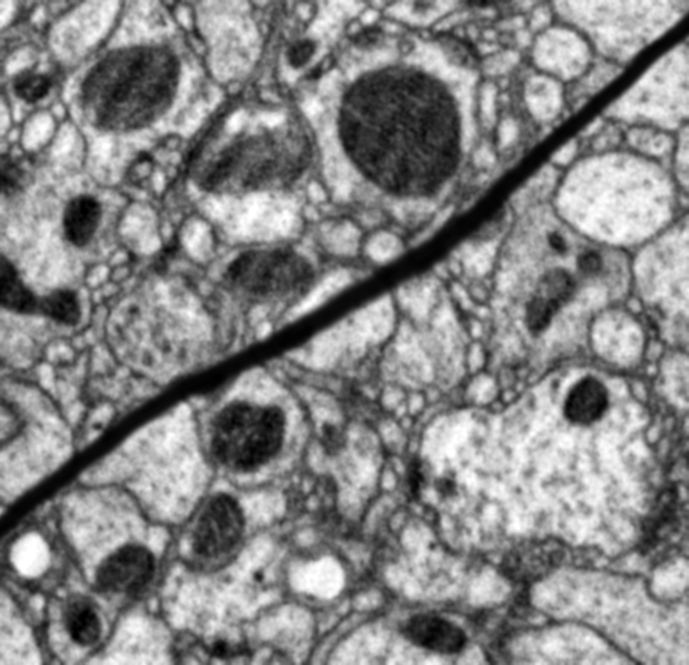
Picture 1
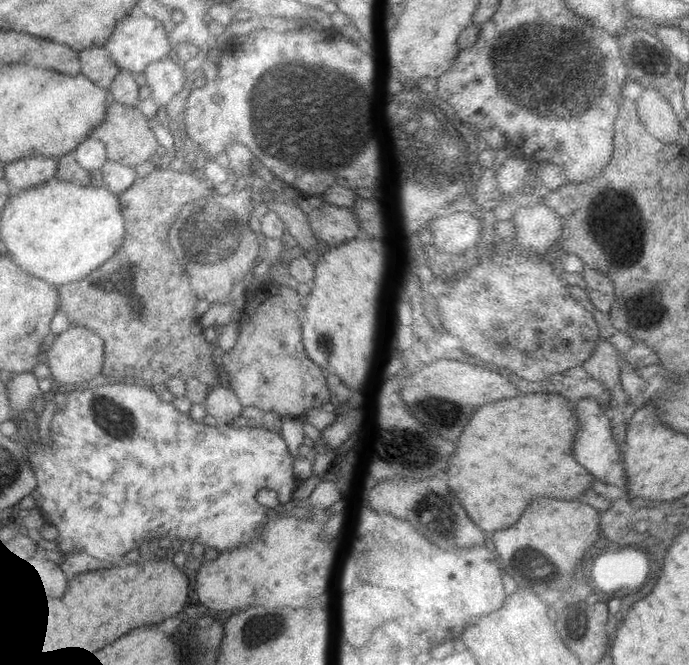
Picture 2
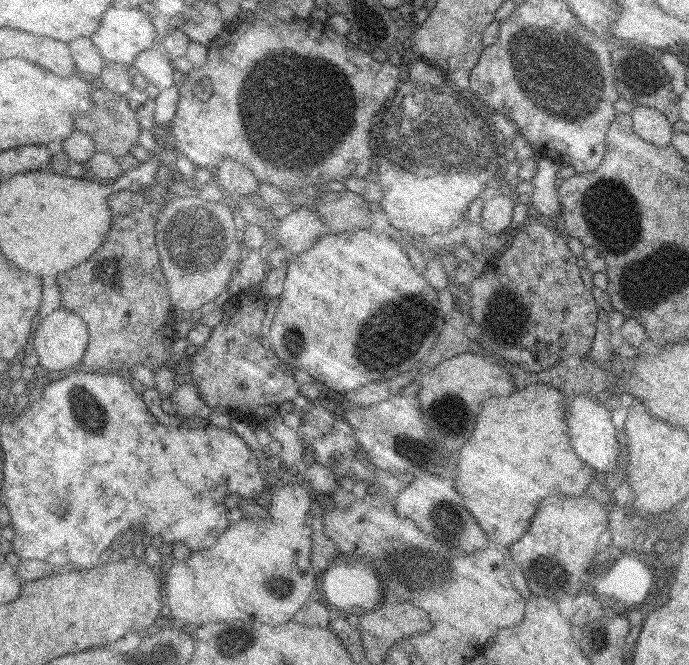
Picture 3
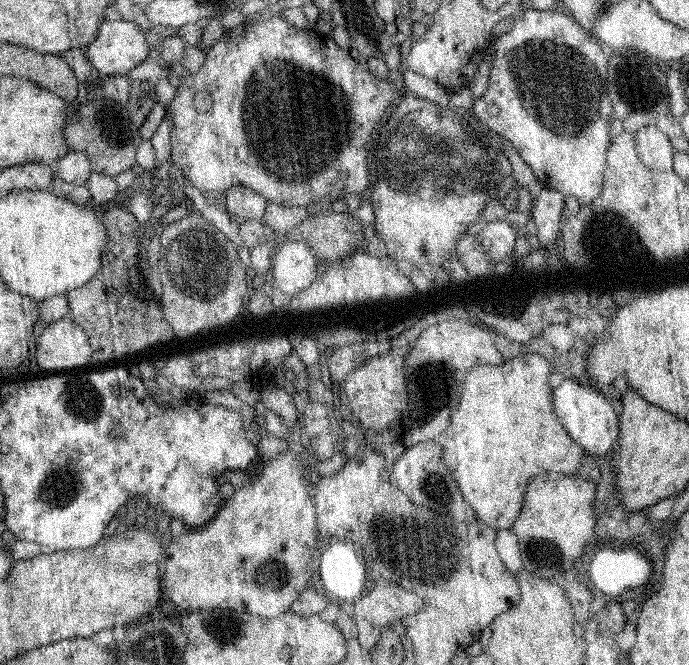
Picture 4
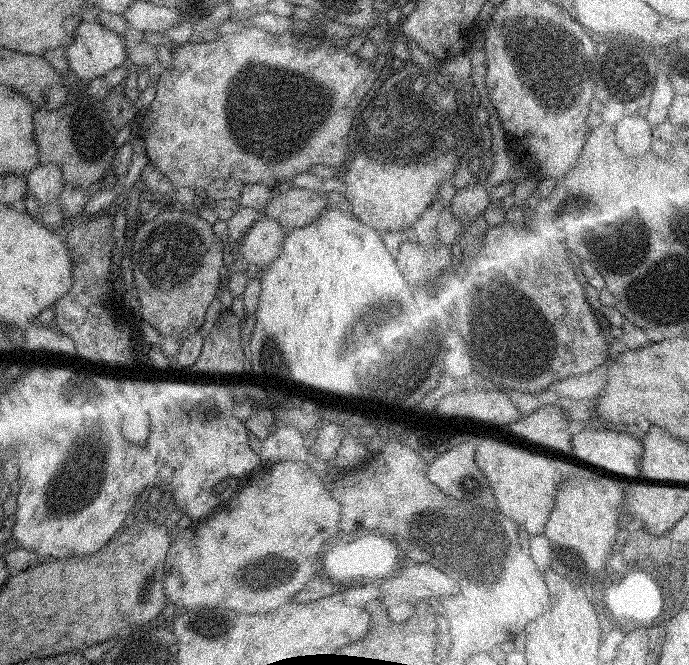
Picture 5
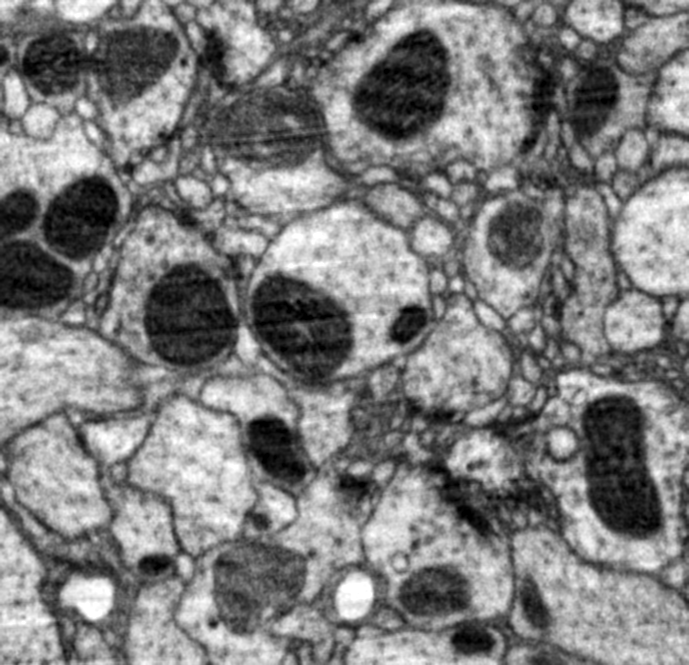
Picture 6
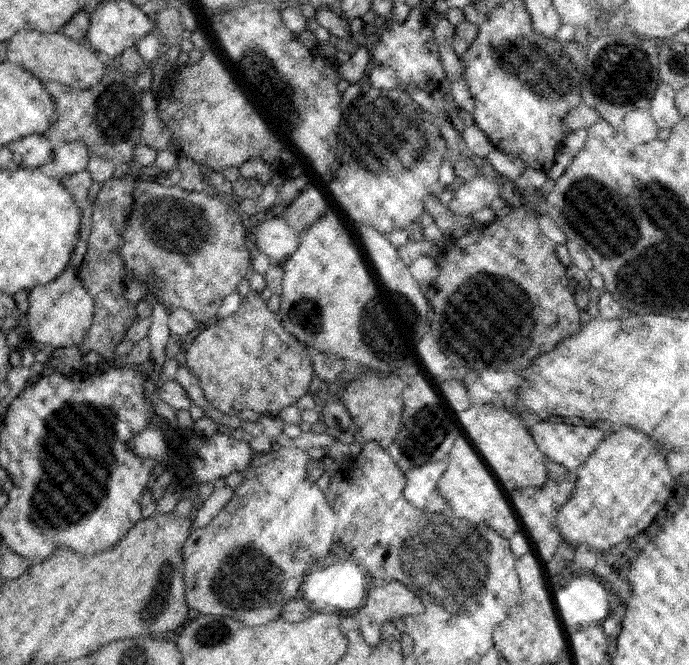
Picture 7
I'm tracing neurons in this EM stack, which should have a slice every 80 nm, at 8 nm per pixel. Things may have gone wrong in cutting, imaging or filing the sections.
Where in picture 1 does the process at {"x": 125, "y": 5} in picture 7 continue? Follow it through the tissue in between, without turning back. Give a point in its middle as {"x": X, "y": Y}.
{"x": 561, "y": 52}

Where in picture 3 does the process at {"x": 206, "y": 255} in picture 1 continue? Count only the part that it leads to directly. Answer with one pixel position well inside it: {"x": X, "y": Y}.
{"x": 496, "y": 213}

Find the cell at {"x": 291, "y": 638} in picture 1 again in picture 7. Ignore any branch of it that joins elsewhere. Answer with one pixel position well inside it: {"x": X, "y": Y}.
{"x": 391, "y": 601}

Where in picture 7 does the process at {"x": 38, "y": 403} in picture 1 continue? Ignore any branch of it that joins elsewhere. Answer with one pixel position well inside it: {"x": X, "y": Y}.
{"x": 623, "y": 486}

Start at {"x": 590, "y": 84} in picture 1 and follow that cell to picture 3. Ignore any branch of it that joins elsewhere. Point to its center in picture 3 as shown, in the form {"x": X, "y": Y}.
{"x": 89, "y": 60}

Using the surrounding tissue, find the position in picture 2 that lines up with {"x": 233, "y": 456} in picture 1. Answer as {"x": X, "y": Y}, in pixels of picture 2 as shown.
{"x": 427, "y": 466}

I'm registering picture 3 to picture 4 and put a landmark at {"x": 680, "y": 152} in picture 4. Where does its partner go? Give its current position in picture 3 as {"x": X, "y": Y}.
{"x": 676, "y": 128}

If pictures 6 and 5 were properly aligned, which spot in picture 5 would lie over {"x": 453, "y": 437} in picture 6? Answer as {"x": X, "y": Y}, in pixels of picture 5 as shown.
{"x": 244, "y": 430}

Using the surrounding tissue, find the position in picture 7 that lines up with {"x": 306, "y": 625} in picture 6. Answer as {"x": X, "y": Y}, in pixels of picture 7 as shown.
{"x": 391, "y": 609}

